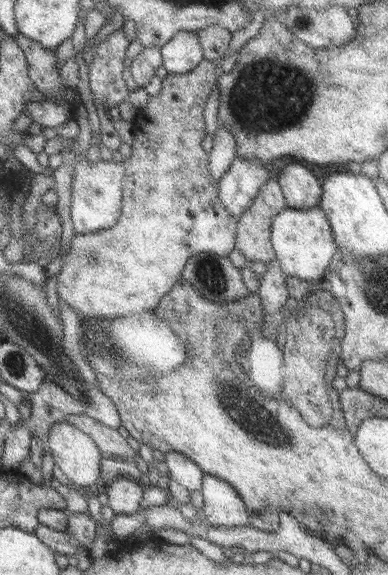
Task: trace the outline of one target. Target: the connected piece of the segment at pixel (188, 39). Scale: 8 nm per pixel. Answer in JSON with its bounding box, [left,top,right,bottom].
[162,32,205,75]

